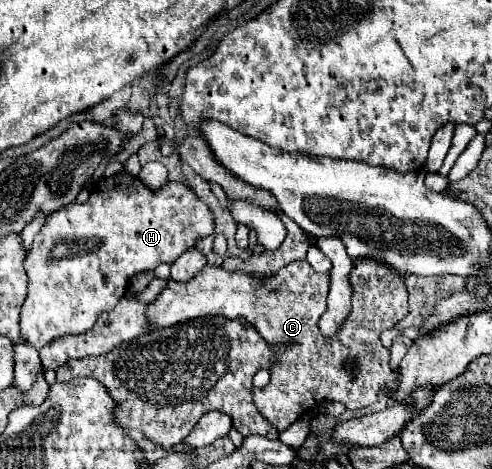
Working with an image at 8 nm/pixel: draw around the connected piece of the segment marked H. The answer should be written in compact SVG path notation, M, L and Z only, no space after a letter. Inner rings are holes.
M119 171L119 173L113 175L113 177L103 177L103 179L93 187L91 197L89 197L87 203L73 203L73 205L67 205L65 209L59 209L59 211L51 213L47 219L49 219L49 221L43 223L41 231L35 235L35 241L33 241L31 249L29 249L27 255L25 255L27 297L25 297L25 303L23 303L23 307L21 307L19 323L21 323L21 335L23 335L33 347L43 347L43 345L47 345L49 341L53 341L53 339L57 339L57 337L87 333L87 331L95 325L97 317L99 317L101 313L113 309L113 307L117 305L117 301L125 295L127 281L129 281L133 275L137 275L137 273L145 273L145 271L153 271L153 269L155 269L157 265L161 265L161 263L175 263L179 255L183 255L185 251L193 249L193 247L197 245L199 239L211 235L213 229L215 229L215 217L213 217L209 205L203 203L203 201L197 197L197 193L195 193L191 187L187 187L185 183L179 183L179 181L167 181L161 189L153 191L153 189L145 187L137 177L133 177L133 175L125 173L125 171Z

